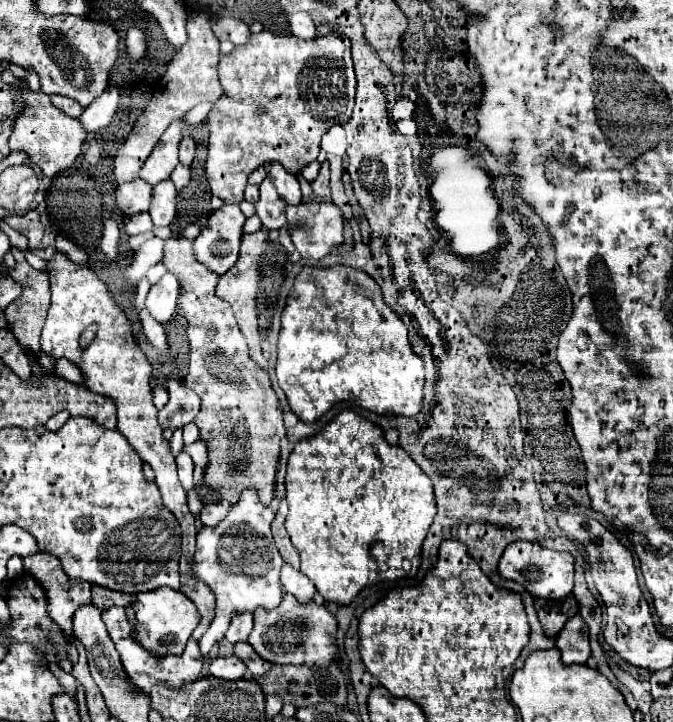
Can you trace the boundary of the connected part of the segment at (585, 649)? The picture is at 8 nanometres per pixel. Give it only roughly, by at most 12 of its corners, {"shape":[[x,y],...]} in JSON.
{"shape":[[580,614],[556,638],[564,664],[590,658],[588,626]]}

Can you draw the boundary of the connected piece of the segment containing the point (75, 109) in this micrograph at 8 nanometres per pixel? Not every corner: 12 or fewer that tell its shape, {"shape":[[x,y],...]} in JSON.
{"shape":[[50,96],[64,114],[78,118],[82,106],[70,98]]}

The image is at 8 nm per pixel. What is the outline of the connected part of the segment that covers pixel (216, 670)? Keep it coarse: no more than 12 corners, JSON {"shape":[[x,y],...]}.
{"shape":[[236,656],[214,658],[210,674],[222,680],[238,680],[246,666]]}

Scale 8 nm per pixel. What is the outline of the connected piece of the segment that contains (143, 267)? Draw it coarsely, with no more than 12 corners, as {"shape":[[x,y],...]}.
{"shape":[[146,240],[126,268],[130,286],[138,286],[146,270],[163,258],[164,241]]}

